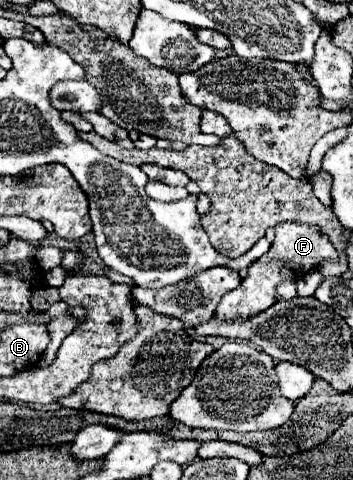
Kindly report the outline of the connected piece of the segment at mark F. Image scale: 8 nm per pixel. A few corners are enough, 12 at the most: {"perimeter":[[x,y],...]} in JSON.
{"perimeter":[[275,226],[275,248],[217,306],[219,318],[275,304],[275,286],[301,278],[333,244],[315,228]]}

